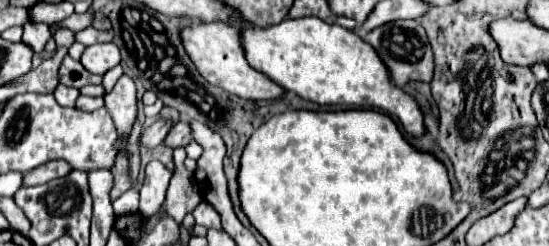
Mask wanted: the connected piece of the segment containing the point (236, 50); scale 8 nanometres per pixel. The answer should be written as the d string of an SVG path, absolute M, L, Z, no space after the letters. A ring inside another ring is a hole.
M196 22L188 28L182 28L180 32L182 40L184 40L184 48L190 56L190 60L194 62L194 66L198 68L198 72L214 86L220 86L222 90L246 98L246 100L276 100L284 94L284 88L278 86L276 82L272 82L266 74L254 70L246 56L244 56L244 48L242 48L242 34L240 30L228 26L228 24L204 24L204 22Z

